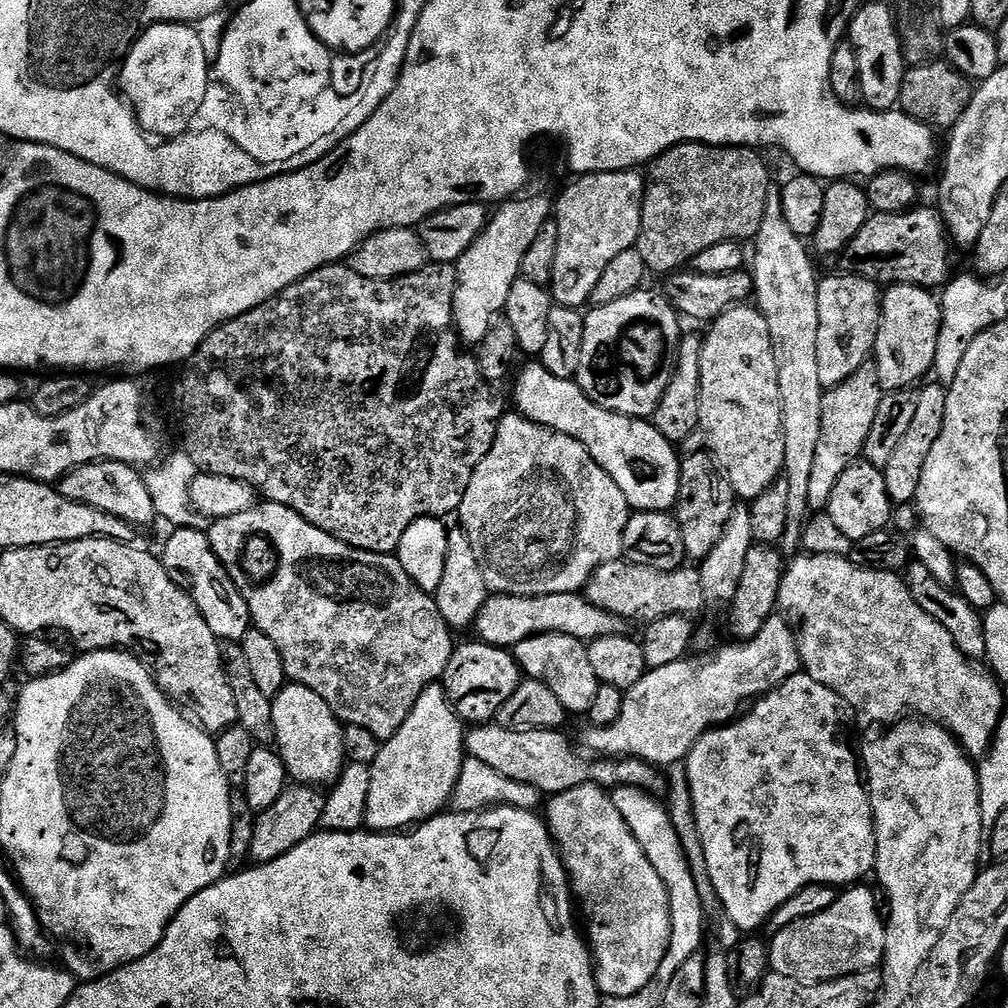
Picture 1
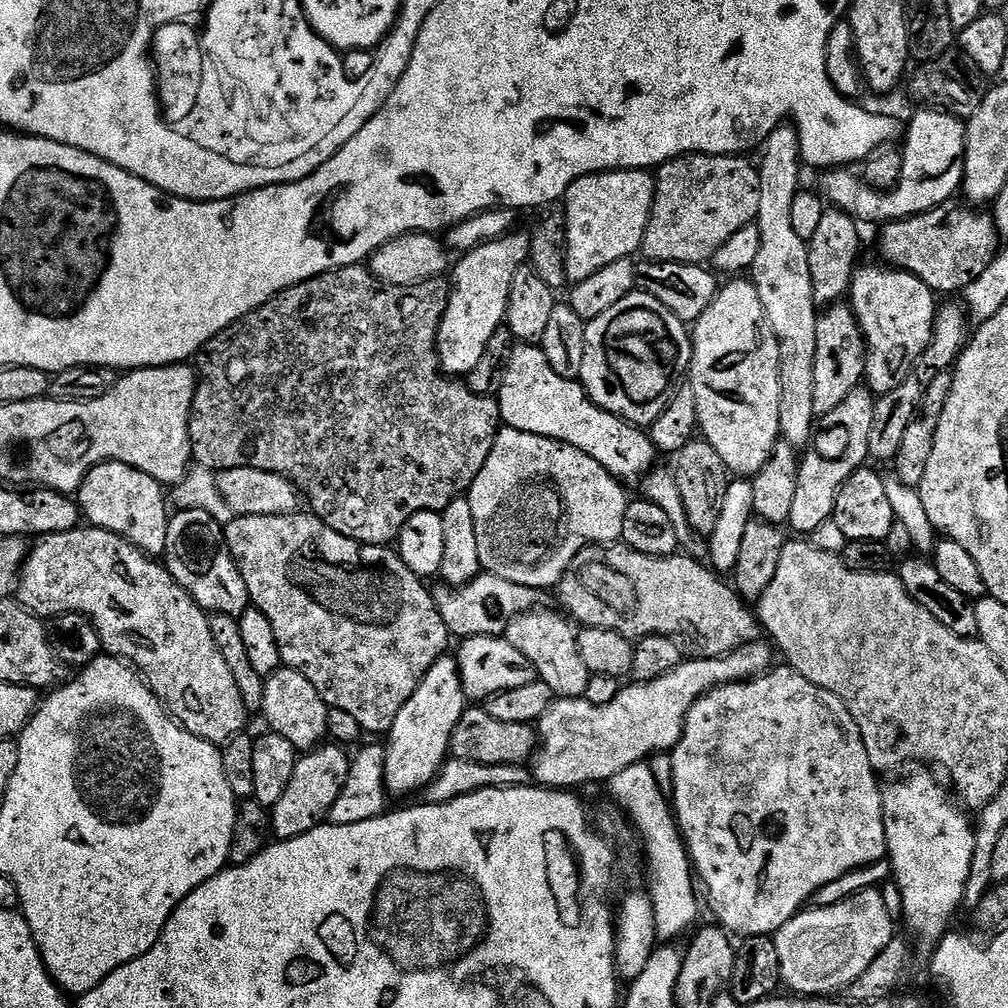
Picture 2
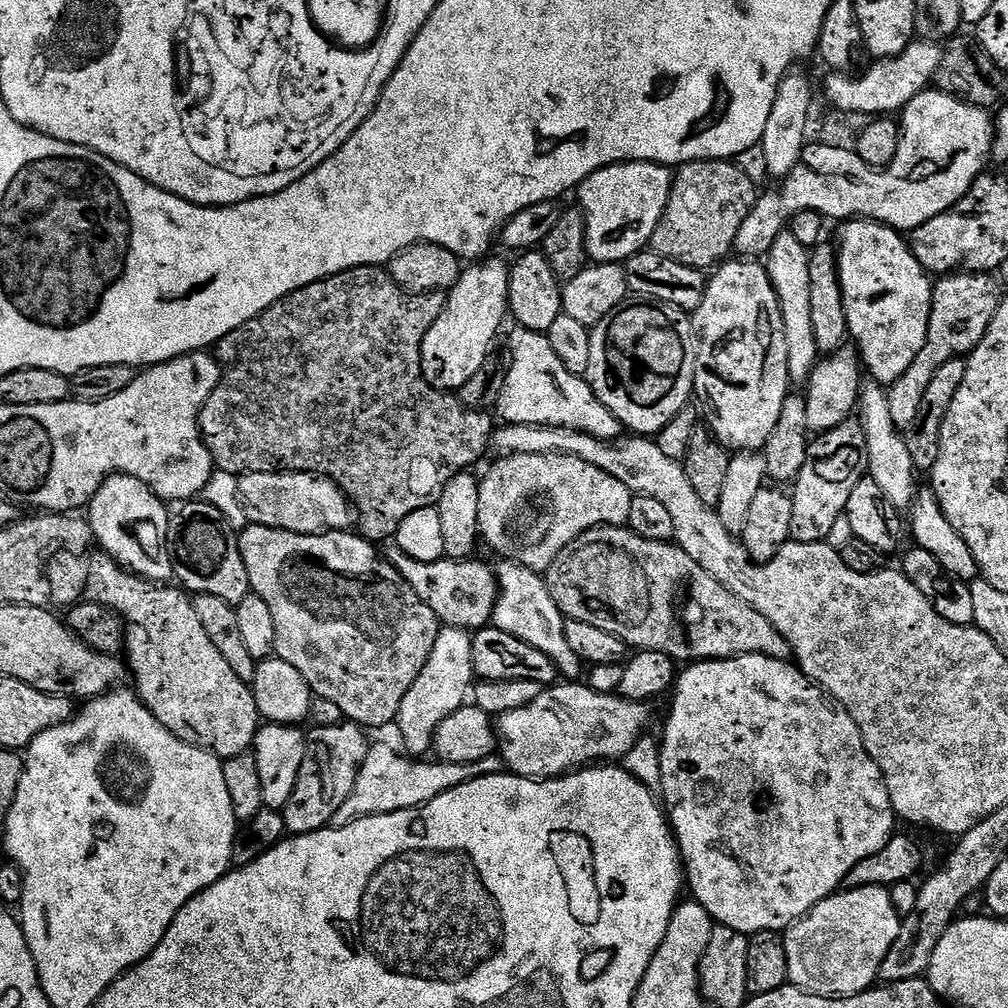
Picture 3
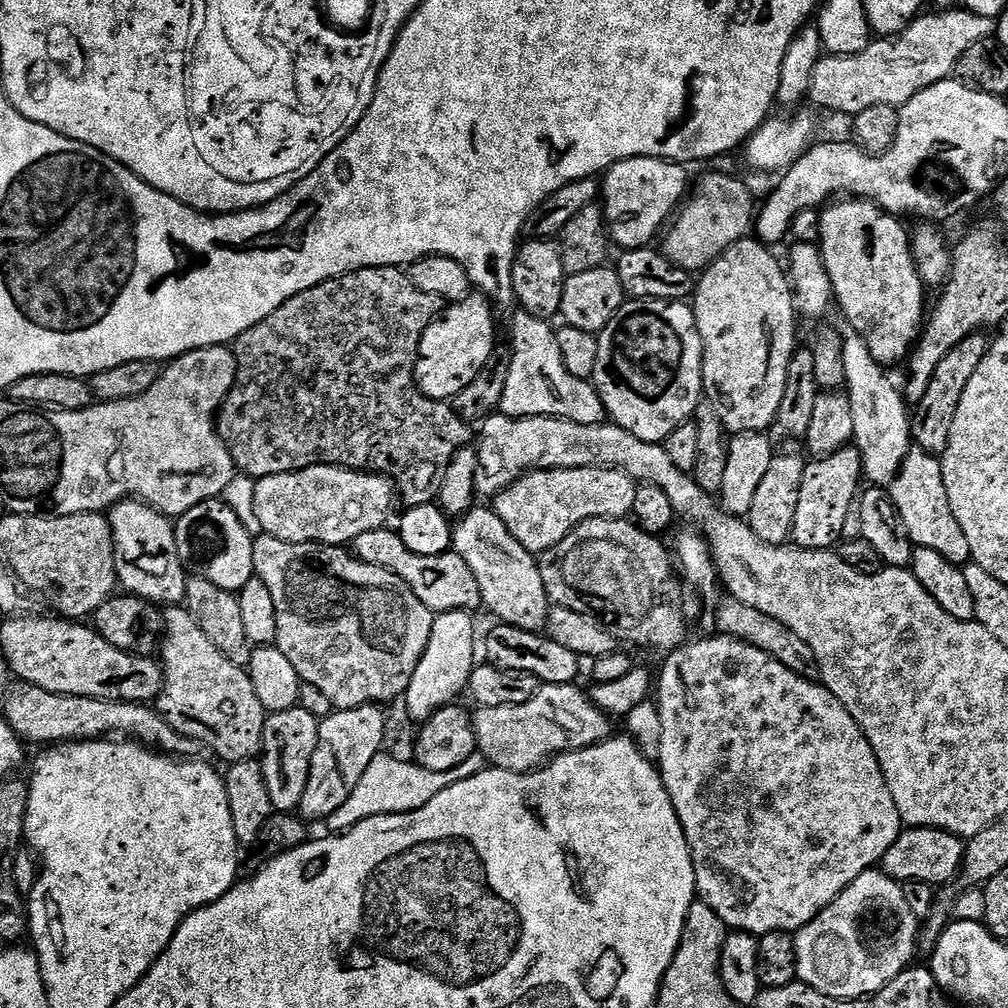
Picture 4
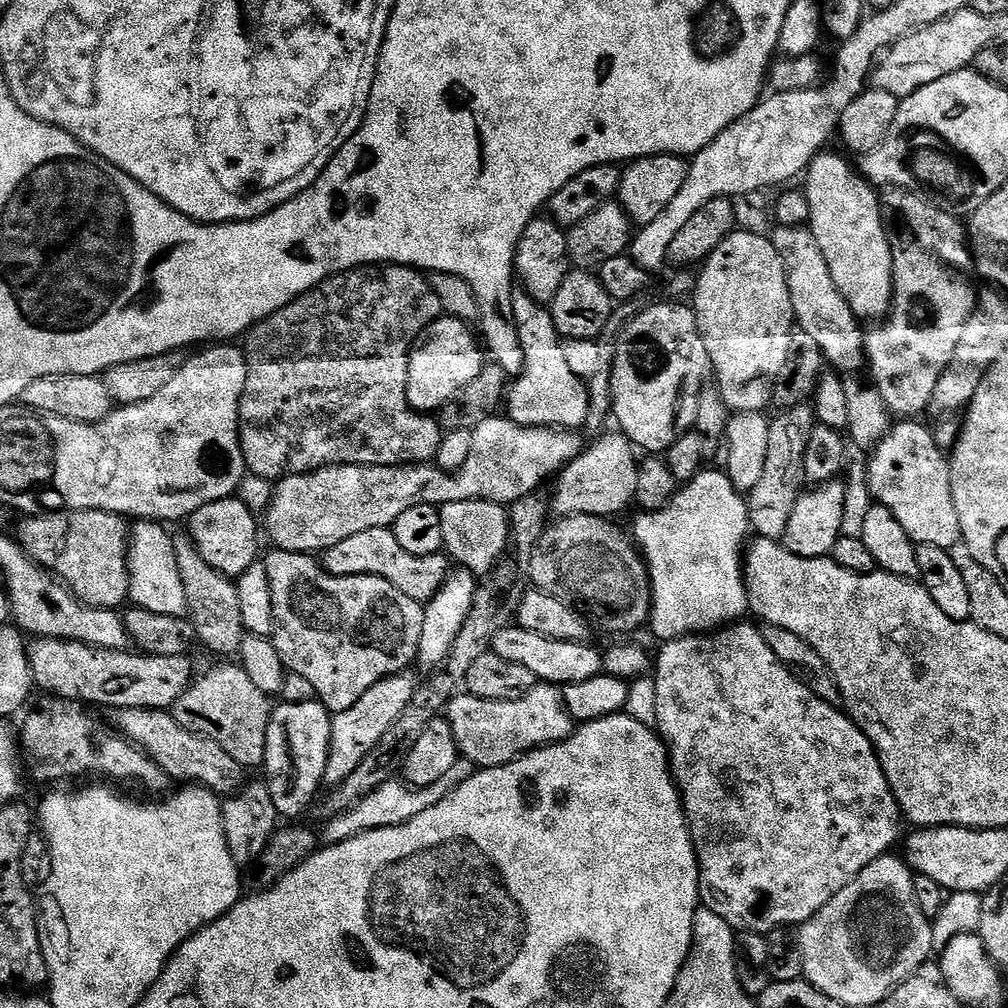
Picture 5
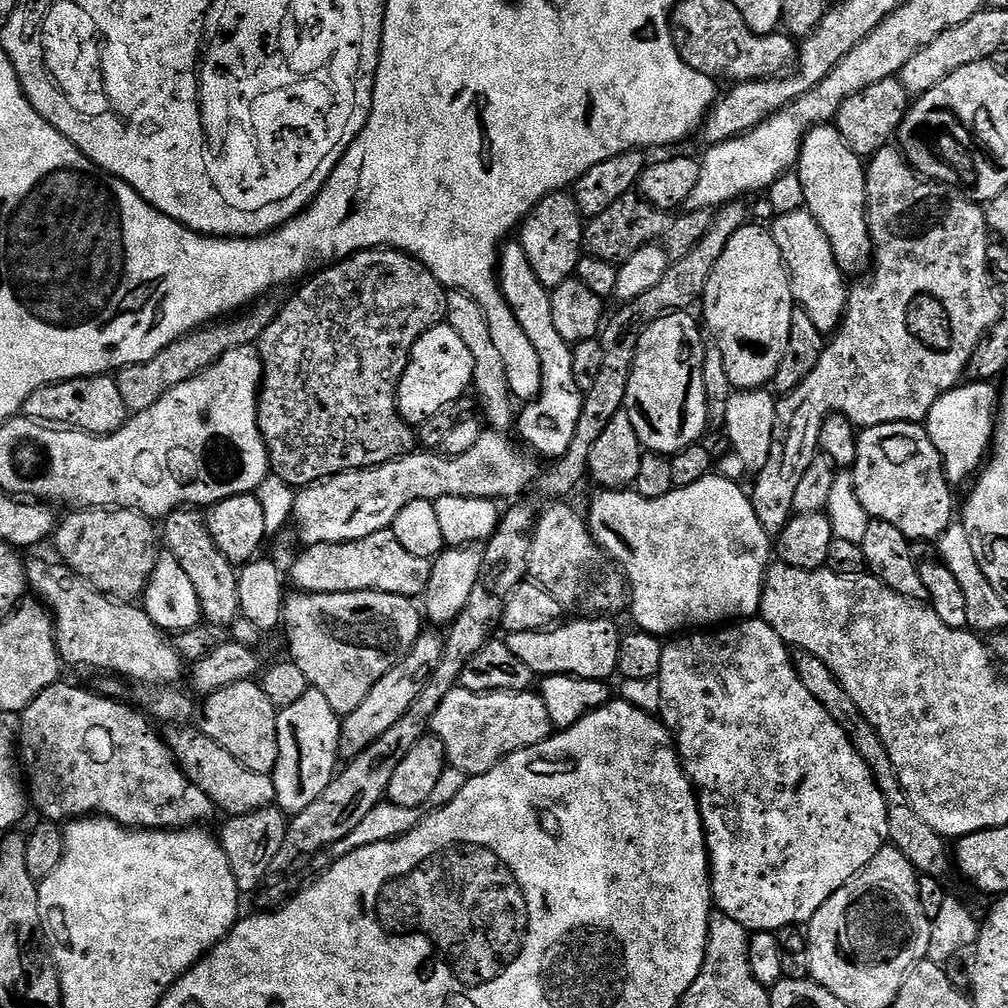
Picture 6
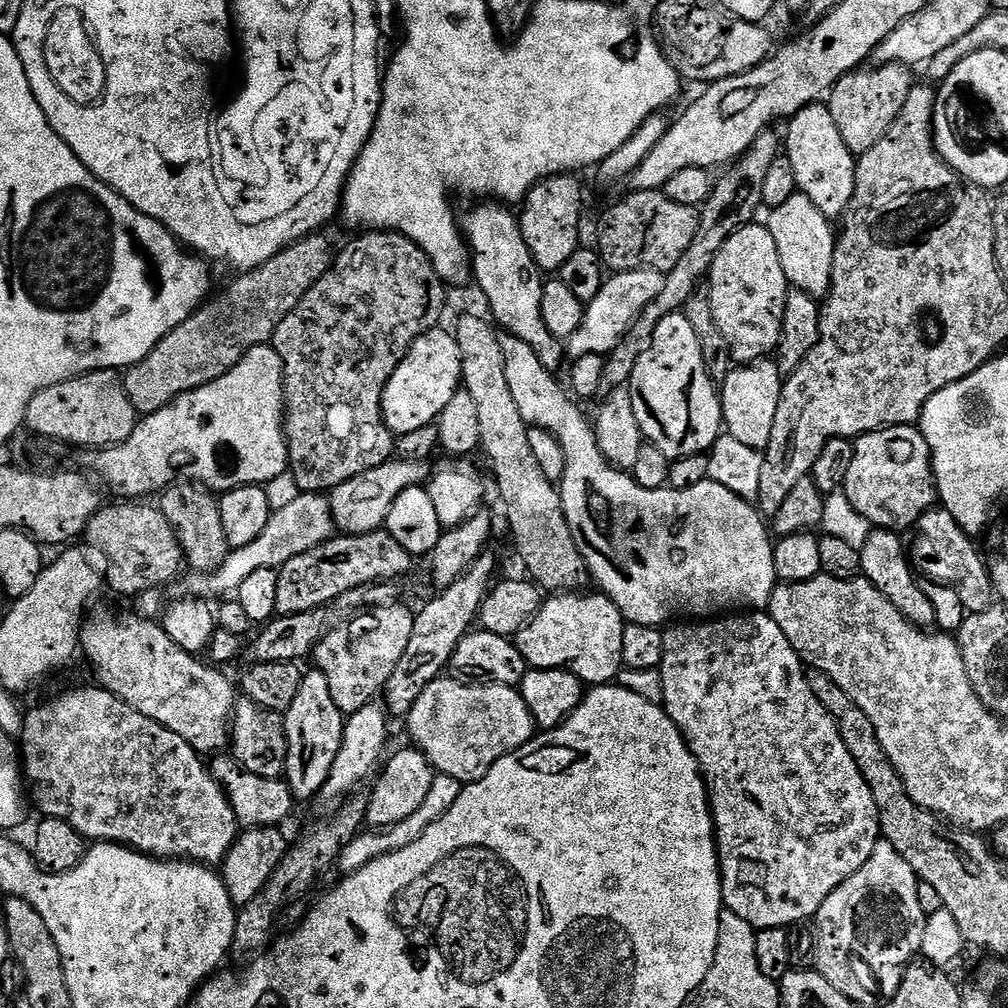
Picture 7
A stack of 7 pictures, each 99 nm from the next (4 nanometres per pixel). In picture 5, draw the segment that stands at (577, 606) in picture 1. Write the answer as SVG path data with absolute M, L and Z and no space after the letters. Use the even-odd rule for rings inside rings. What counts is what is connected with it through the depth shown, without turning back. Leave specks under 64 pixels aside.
M391 528L362 530L362 534L345 538L344 541L338 542L338 546L324 549L322 563L324 568L335 576L386 578L386 582L390 582L390 586L398 586L398 590L402 590L406 598L421 602L433 600L450 575L450 560L447 555L440 552L425 556L410 554L410 550L403 548L398 538L394 538Z

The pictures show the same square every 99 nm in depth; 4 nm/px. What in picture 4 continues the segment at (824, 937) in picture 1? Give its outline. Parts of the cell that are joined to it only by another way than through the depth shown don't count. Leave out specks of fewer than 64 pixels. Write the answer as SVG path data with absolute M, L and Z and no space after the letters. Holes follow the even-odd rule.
M869 870L862 873L830 906L826 906L806 927L795 933L796 974L801 984L808 984L814 990L835 1000L863 1000L881 992L887 984L913 963L918 956L918 922L910 914L906 903L904 884L890 878L883 870Z

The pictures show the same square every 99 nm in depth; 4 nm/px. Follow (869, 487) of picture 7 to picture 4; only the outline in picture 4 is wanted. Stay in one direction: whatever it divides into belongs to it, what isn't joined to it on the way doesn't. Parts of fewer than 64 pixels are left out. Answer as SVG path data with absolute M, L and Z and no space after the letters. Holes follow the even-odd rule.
M919 450L909 452L900 472L892 479L890 491L915 547L938 550L938 554L951 564L963 566L972 560L970 542L966 542L966 534L962 534L962 526L958 526L958 518L954 518L954 510L950 510L946 486L942 482L942 466L937 457Z

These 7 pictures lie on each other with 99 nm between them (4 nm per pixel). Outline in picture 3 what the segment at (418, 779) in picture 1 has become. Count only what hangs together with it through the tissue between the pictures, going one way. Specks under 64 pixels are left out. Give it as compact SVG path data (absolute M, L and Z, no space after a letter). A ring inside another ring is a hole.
M441 627L438 642L434 642L434 650L430 650L430 658L426 662L422 674L418 674L414 686L410 686L410 694L406 694L406 698L402 698L400 712L396 715L395 723L400 724L400 736L404 739L405 749L403 748L403 751L416 758L431 753L434 734L438 730L438 726L442 726L442 722L446 722L446 718L450 718L450 714L465 707L473 684L472 636L463 628Z

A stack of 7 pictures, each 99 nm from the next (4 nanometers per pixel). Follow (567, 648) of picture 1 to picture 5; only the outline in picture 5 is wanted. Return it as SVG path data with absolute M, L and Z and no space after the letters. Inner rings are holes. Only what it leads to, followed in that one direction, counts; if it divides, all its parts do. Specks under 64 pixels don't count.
M485 500L450 502L439 505L439 509L442 518L442 534L444 535L443 551L455 563L457 560L460 563L457 565L461 569L480 578L487 577L501 563L500 555L510 548L509 509L503 504Z

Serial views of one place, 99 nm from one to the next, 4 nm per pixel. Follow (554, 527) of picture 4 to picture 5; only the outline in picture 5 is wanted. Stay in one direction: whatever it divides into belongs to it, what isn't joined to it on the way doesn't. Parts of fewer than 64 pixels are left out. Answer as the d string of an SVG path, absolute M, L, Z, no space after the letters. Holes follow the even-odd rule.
M619 430L605 431L596 446L587 447L574 462L565 466L559 473L556 484L556 497L550 500L550 508L557 517L602 516L615 517L615 512L631 505L638 490L638 452L631 440Z

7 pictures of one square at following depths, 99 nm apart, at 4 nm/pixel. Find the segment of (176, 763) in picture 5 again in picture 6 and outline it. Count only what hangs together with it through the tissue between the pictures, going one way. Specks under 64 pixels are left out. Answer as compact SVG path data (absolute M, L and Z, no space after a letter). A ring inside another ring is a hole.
M168 726L162 732L168 748L174 754L180 769L210 798L217 809L224 811L225 817L250 814L254 810L271 808L276 803L276 791L271 776L258 774L258 770L250 770L230 754L230 750L222 750L214 738L196 726Z

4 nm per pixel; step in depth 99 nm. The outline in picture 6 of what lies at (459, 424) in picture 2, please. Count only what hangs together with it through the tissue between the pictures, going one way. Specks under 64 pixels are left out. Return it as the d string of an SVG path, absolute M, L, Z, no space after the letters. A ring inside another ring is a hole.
M390 247L355 252L305 279L296 290L259 338L264 377L256 405L271 475L299 490L340 472L376 468L417 447L417 433L400 416L396 395L414 342L435 324L445 323L448 292L422 262Z

